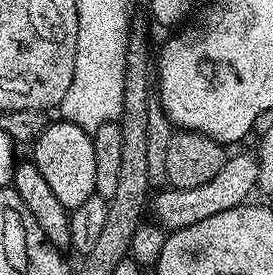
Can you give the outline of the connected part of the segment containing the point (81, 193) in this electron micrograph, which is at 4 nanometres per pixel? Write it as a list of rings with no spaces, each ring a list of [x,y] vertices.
[[[65,120],[51,121],[40,137],[32,144],[32,161],[36,168],[40,168],[40,176],[48,188],[56,195],[56,200],[64,204],[67,210],[75,210],[84,200],[88,200],[95,193],[96,184],[96,152],[94,139],[87,131],[80,129],[76,124]]]

